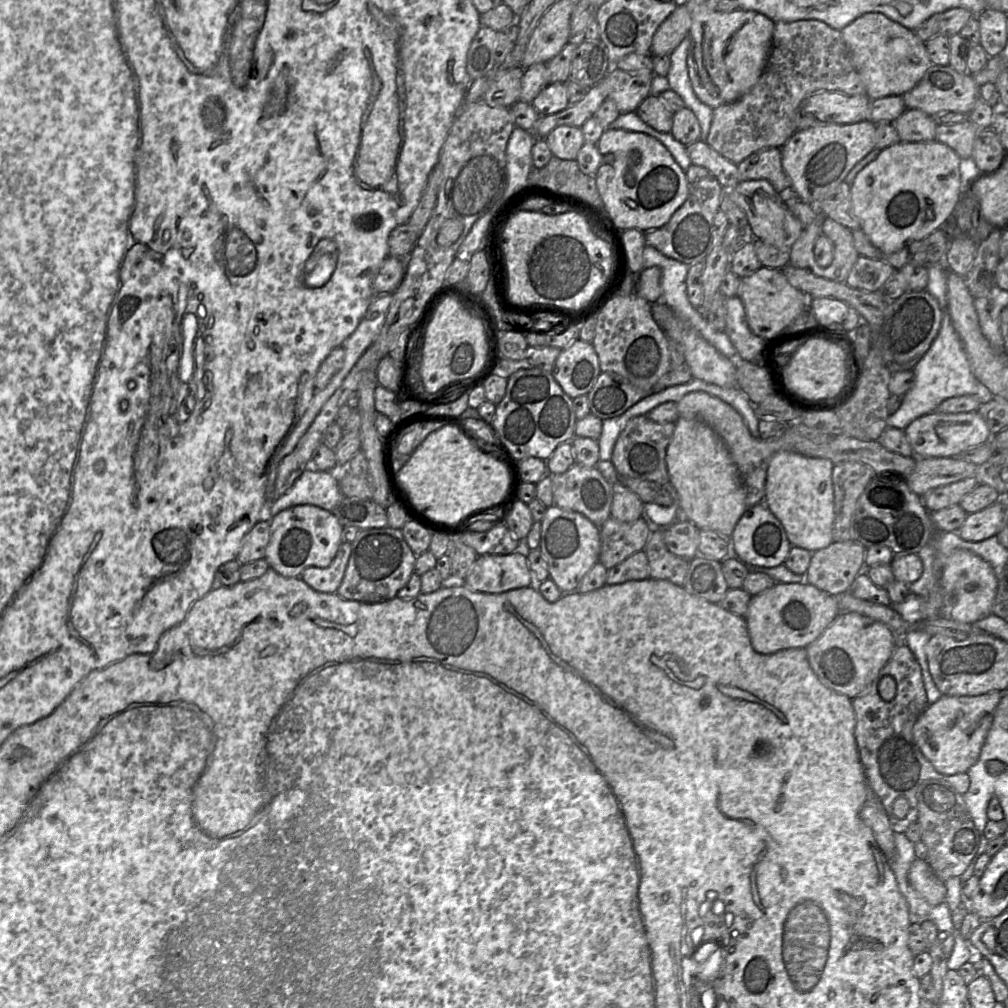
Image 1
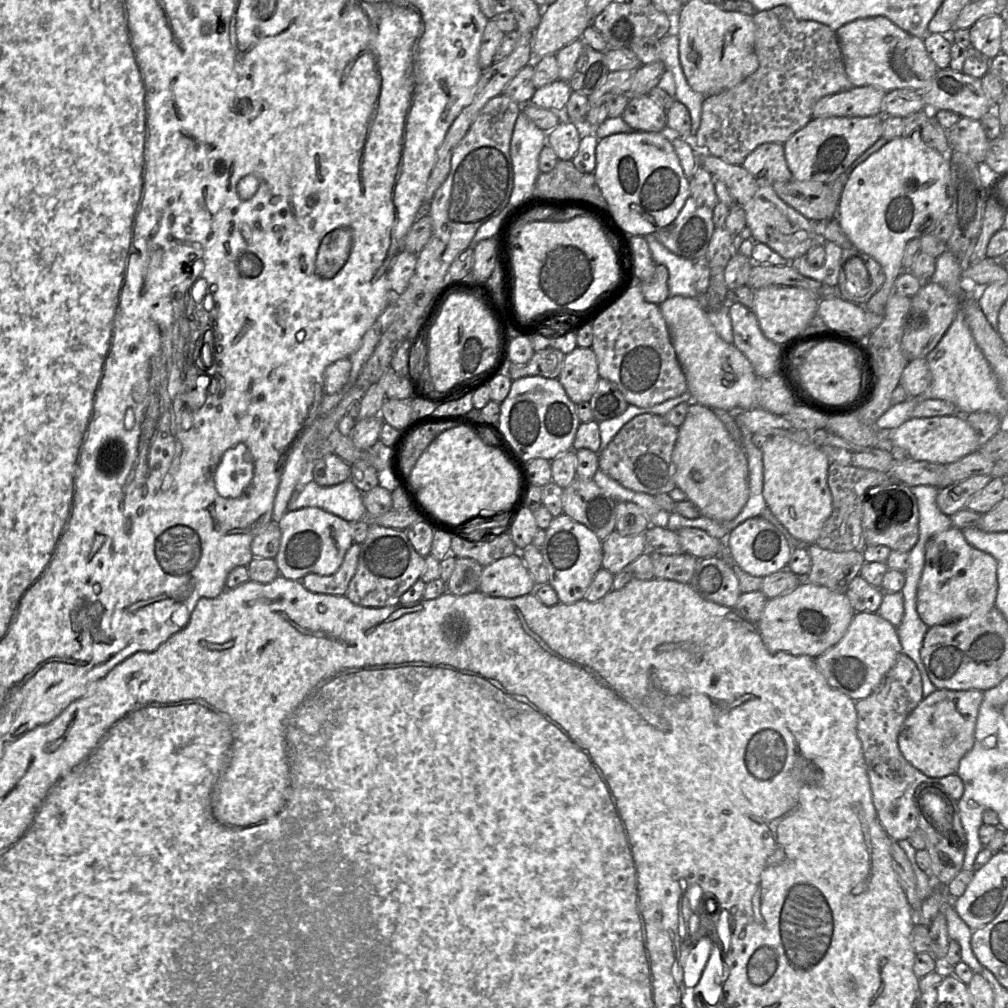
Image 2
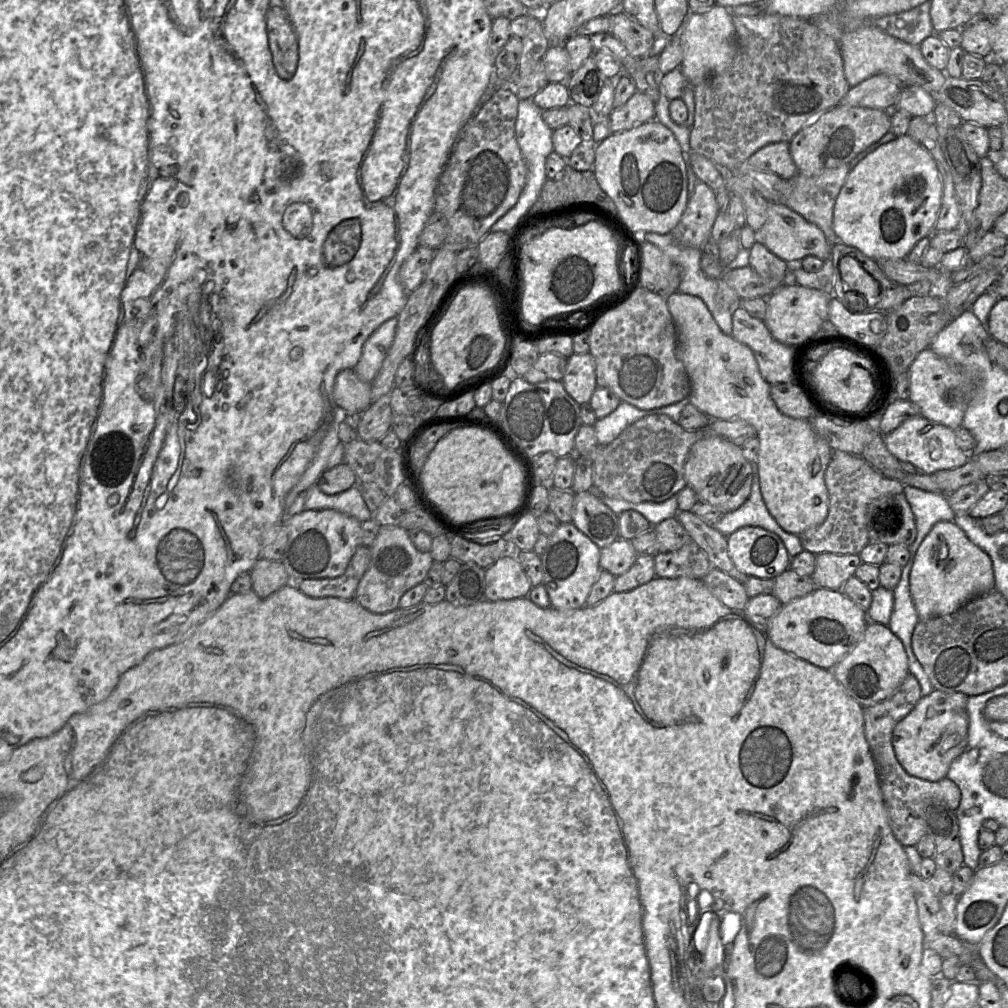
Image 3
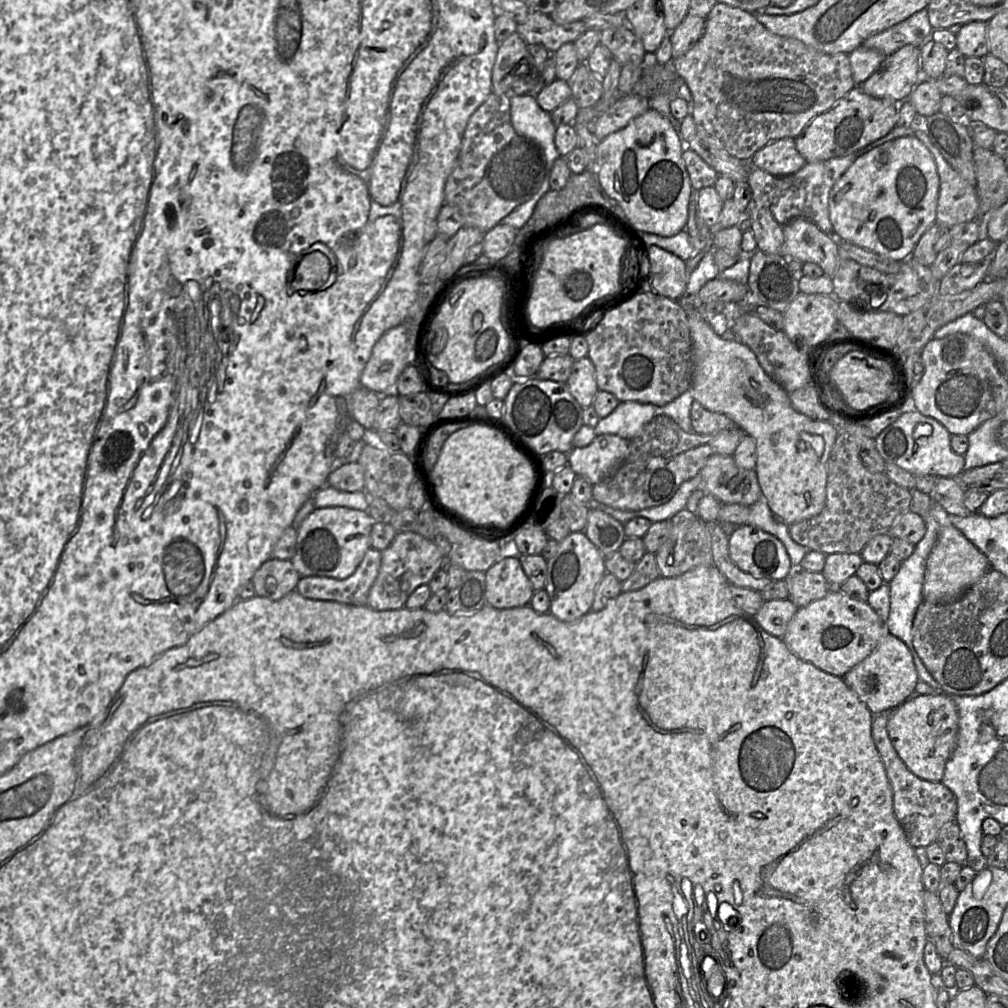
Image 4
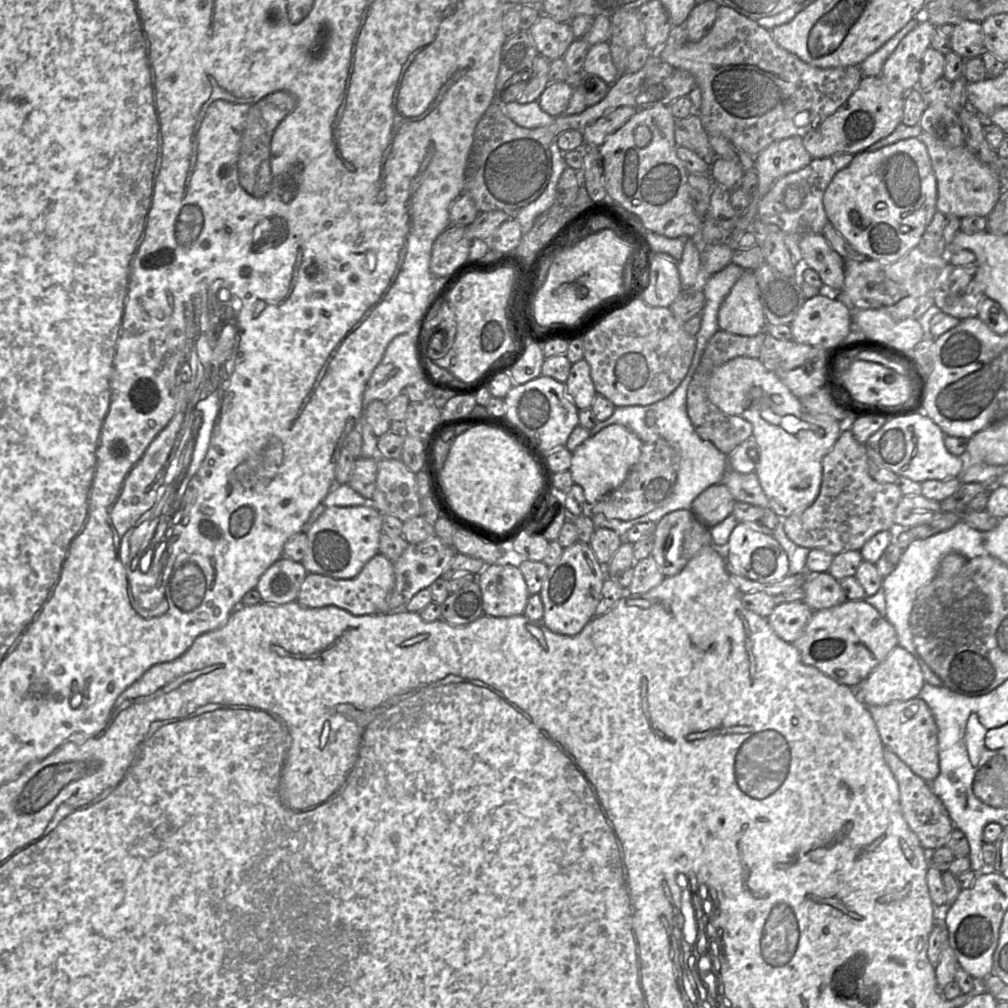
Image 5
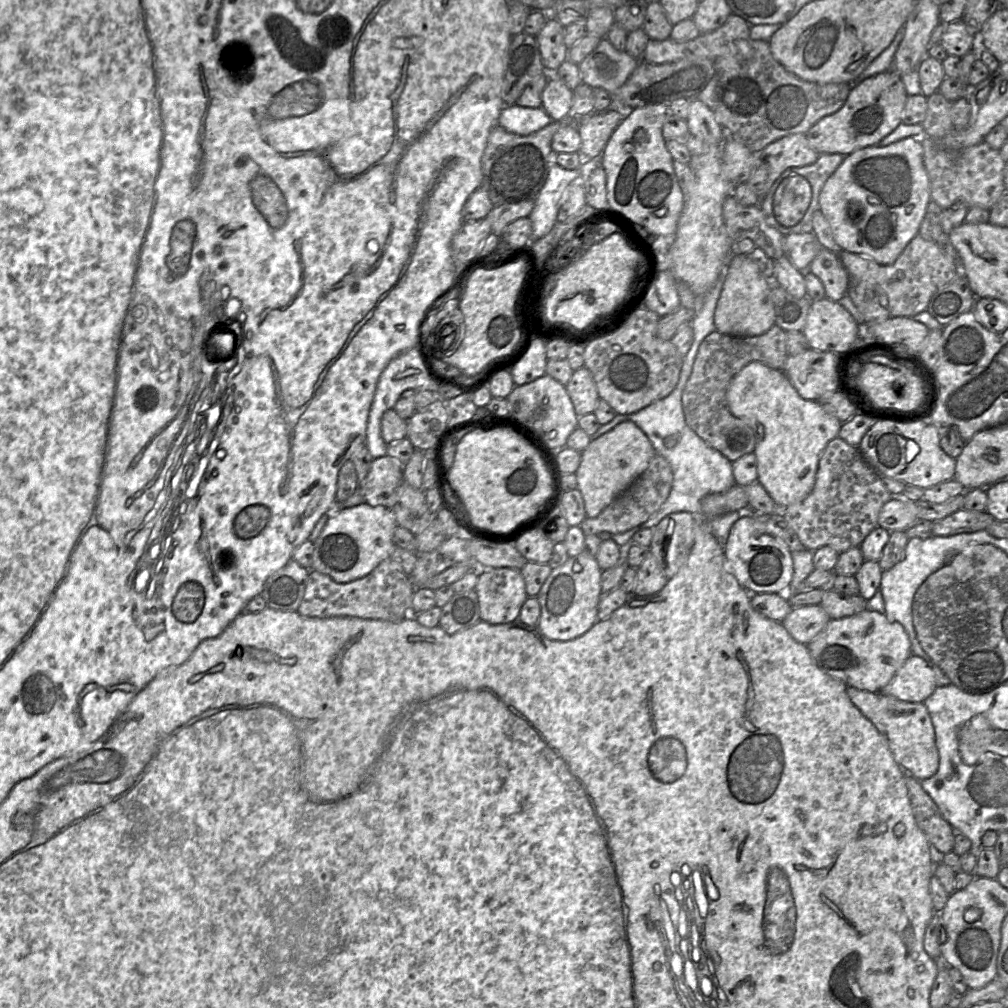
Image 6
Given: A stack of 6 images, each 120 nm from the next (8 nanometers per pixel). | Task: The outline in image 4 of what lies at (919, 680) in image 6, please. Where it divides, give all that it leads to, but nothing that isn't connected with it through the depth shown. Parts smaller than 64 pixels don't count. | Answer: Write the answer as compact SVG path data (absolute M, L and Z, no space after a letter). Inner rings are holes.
M887 633L876 649L843 677L846 684L866 704L873 715L890 712L915 694L919 676L906 644Z

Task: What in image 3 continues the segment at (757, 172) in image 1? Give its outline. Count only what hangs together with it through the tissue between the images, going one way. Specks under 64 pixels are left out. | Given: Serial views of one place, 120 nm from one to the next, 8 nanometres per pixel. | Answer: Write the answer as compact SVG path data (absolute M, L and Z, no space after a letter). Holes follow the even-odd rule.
M789 142L770 143L752 154L746 162L765 172L772 172L783 179L790 179L798 173L792 159Z

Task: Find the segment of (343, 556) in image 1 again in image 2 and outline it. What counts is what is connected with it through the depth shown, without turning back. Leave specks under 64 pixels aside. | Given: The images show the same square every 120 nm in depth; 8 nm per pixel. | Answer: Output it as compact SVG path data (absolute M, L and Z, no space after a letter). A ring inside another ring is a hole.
M353 542L335 573L332 575L309 573L301 579L303 586L313 593L345 595L357 570L360 549L360 544Z

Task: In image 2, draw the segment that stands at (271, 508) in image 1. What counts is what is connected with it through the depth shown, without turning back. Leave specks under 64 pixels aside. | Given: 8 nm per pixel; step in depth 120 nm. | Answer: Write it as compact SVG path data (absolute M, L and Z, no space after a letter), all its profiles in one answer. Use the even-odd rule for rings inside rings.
M307 479L296 491L288 505L288 511L305 507L318 507L338 517L354 523L367 518L362 492L346 480L330 487L318 485Z

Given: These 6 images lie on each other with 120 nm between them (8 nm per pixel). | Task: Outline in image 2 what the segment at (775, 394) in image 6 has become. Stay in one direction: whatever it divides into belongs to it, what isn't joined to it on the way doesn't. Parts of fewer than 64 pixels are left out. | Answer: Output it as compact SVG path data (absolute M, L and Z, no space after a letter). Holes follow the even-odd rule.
M670 296L659 304L659 308L669 328L692 402L729 412L757 408L757 375L751 363L734 344L725 342L717 334L700 302L696 298ZM780 435L769 436L763 447L763 497L773 515L803 545L814 544L832 513L828 486L831 463L820 449Z

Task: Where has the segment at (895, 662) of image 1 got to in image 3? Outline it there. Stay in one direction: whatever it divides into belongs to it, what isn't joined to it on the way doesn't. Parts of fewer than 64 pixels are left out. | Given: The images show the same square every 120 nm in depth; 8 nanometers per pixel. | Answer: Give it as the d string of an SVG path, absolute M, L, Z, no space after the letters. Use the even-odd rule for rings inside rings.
M909 673L902 684L887 699L863 707L864 732L876 764L887 817L896 839L904 846L916 846L927 834L926 810L929 805L945 805L956 811L961 801L960 788L950 779L927 781L908 774L896 758L892 734L896 724L907 716L922 698L917 678Z

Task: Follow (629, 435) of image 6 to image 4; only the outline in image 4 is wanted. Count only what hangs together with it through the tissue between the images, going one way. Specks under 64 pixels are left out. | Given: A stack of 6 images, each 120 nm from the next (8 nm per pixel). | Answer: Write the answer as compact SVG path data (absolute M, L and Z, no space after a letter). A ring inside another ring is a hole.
M602 434L585 447L567 453L567 465L592 485L609 477L628 455L629 441L614 434Z

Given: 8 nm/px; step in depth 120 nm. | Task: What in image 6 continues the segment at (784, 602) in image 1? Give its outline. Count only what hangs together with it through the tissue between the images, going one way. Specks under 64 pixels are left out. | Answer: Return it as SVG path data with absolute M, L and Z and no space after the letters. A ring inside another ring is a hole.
M866 609L841 619L830 619L823 630L807 644L815 664L847 686L880 692L911 656L911 641L899 622L889 622L885 614Z

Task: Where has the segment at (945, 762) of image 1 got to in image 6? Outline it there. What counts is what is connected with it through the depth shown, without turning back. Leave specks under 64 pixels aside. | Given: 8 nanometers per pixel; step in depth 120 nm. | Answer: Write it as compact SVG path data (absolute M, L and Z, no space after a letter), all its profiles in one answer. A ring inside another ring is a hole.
M847 687L852 703L870 720L885 738L895 761L905 773L919 781L930 778L939 768L939 753L935 743L935 730L923 702L907 702L880 692L868 692Z

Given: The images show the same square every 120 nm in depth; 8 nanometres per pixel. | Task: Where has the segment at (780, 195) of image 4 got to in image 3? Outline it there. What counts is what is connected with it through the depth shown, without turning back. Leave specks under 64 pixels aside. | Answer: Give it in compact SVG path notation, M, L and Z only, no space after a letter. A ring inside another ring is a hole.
M847 163L835 168L826 169L818 175L806 176L797 173L792 178L787 179L792 186L792 192L785 200L785 205L820 228L827 241L831 244L838 241L838 237L833 230L834 204L849 171Z

